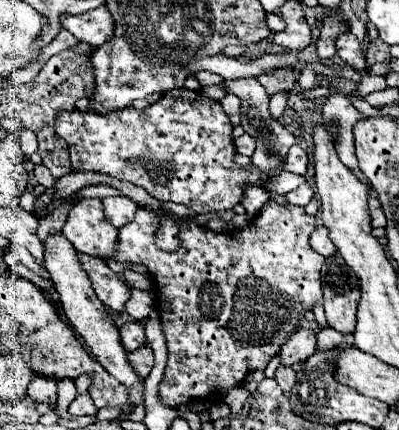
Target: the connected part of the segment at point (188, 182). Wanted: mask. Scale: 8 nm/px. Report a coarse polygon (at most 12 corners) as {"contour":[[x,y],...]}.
{"contour":[[218,101],[62,111],[74,171],[196,213],[272,177],[234,161]]}

